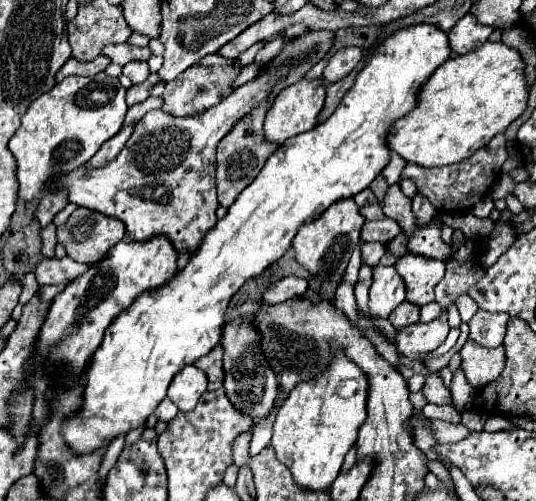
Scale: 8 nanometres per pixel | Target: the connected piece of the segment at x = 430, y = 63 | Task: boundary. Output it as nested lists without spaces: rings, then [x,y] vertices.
[[[414,24],[408,28],[400,28],[388,38],[380,40],[380,44],[376,44],[370,52],[364,68],[358,72],[354,86],[344,94],[336,112],[312,130],[286,140],[282,148],[266,160],[256,180],[238,194],[234,204],[228,208],[228,214],[218,220],[212,230],[206,232],[204,240],[190,256],[188,264],[170,282],[160,288],[142,292],[128,310],[118,314],[118,318],[108,326],[104,340],[90,362],[84,406],[62,426],[62,436],[76,454],[94,452],[110,444],[120,432],[128,432],[130,428],[144,424],[146,418],[156,410],[160,400],[166,396],[174,374],[178,374],[184,366],[194,364],[198,358],[206,356],[220,342],[224,312],[232,296],[250,278],[260,276],[270,264],[286,254],[286,250],[292,246],[292,238],[302,224],[314,222],[336,200],[354,198],[358,192],[370,186],[370,182],[382,172],[382,168],[390,160],[390,150],[388,146],[384,146],[390,124],[394,124],[400,116],[408,114],[408,110],[416,106],[420,92],[418,88],[448,58],[448,36],[432,24]]]

